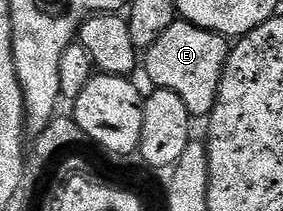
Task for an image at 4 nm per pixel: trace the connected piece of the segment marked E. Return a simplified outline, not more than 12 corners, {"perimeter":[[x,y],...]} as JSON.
{"perimeter":[[177,21],[146,53],[157,88],[211,116],[230,43]]}

